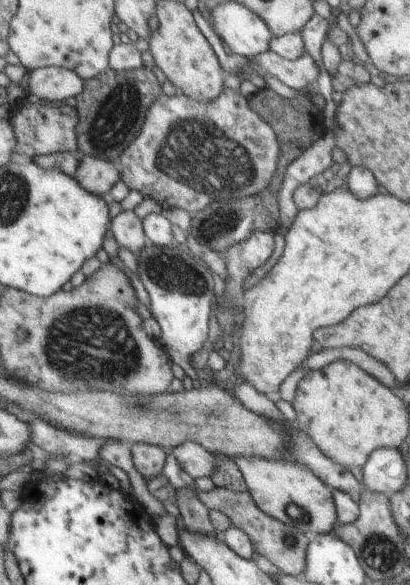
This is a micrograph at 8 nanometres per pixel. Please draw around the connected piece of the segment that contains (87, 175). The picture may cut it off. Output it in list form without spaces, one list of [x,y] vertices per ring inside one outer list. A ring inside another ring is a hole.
[[[91,155],[80,158],[77,175],[74,175],[79,185],[83,185],[83,189],[101,196],[109,194],[111,187],[119,181],[120,176],[119,165]]]

